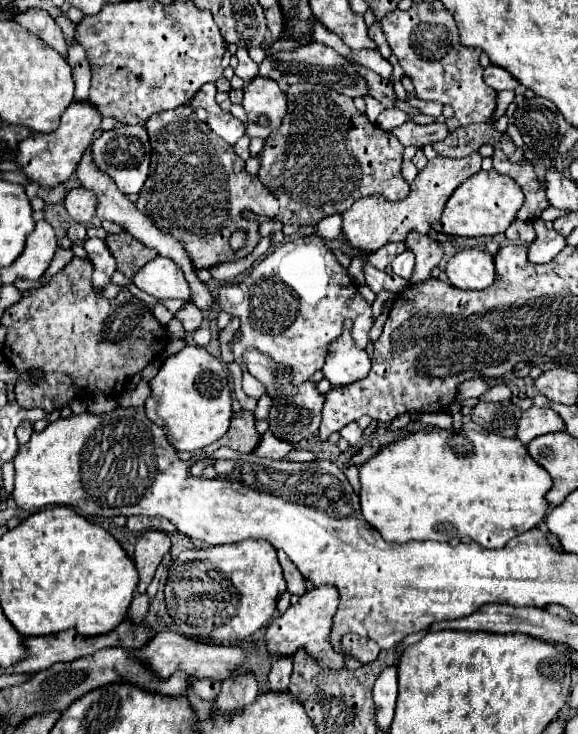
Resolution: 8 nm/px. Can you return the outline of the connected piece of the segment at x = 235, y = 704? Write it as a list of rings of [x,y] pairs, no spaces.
[[[232,676],[222,680],[222,692],[212,710],[234,712],[252,704],[258,696],[258,682],[254,676]]]

